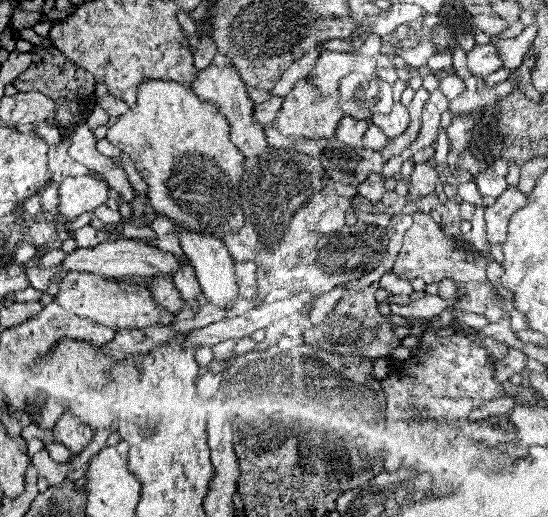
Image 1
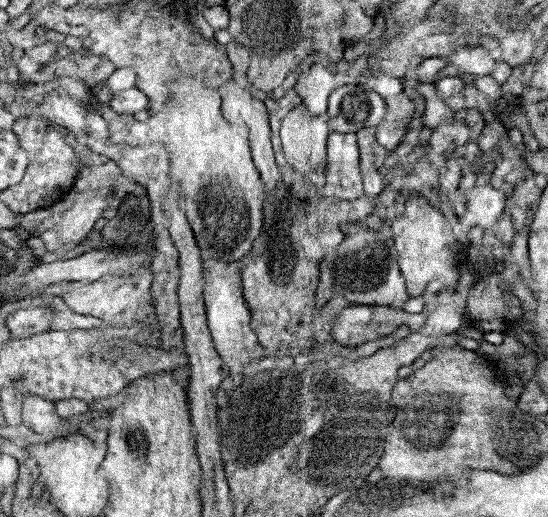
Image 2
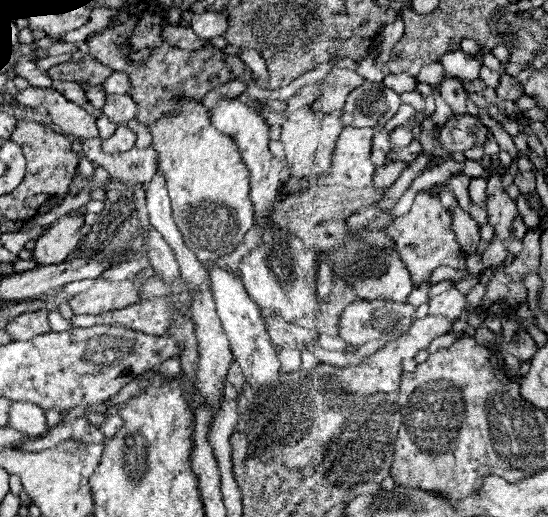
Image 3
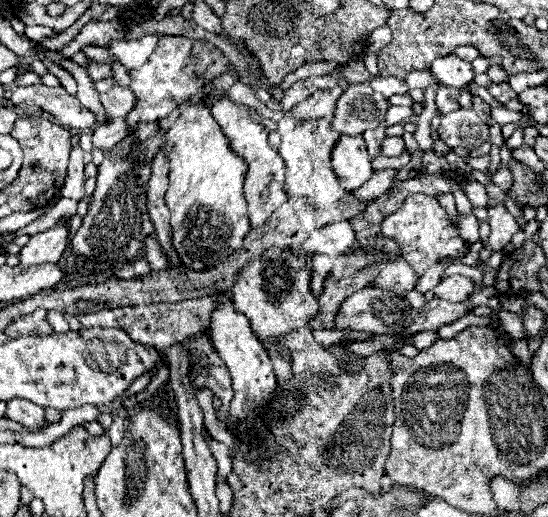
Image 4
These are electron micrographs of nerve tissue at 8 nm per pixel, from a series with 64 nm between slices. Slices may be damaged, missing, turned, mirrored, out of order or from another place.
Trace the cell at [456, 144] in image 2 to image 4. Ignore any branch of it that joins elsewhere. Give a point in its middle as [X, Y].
[464, 129]

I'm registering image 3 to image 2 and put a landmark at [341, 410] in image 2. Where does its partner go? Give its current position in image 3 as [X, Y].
[352, 412]

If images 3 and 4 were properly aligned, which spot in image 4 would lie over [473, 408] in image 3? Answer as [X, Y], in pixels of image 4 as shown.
[476, 398]

